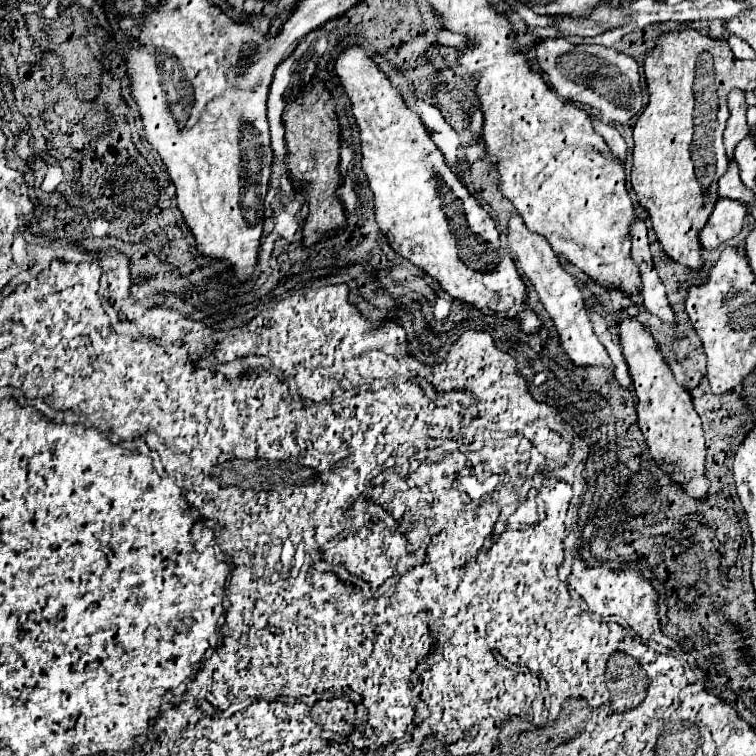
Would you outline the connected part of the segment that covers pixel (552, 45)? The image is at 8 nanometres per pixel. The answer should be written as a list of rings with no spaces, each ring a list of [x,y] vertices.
[[[545,39],[537,43],[535,49],[541,71],[549,77],[549,83],[565,101],[599,109],[603,121],[613,123],[629,123],[641,113],[641,75],[633,57],[603,45],[575,45],[567,39]]]

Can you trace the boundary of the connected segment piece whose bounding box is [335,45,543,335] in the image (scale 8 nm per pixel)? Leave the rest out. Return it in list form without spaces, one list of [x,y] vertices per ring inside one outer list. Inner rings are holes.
[[[357,45],[347,47],[335,61],[335,73],[339,75],[345,93],[353,101],[351,111],[361,131],[361,151],[363,151],[361,167],[375,195],[377,223],[385,233],[385,237],[389,239],[389,245],[393,247],[393,251],[397,251],[399,255],[409,259],[415,267],[419,267],[423,273],[433,277],[439,283],[439,287],[445,293],[449,293],[453,299],[467,303],[469,307],[477,309],[483,315],[507,315],[513,305],[519,305],[519,321],[517,321],[519,329],[527,335],[539,333],[543,329],[543,319],[539,319],[539,315],[525,305],[525,299],[529,293],[515,269],[513,259],[499,257],[499,233],[495,229],[493,219],[467,191],[467,187],[459,181],[459,177],[449,169],[443,153],[431,141],[419,115],[405,107],[397,89],[377,67],[377,63],[365,55],[363,47],[357,47]],[[513,277],[517,277],[517,295],[511,283],[507,287],[507,281],[515,281]]]

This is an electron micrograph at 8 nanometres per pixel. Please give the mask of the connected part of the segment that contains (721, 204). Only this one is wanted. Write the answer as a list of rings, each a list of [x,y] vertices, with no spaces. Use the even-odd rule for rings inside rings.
[[[719,199],[711,213],[711,221],[707,221],[701,233],[703,247],[709,251],[725,247],[729,239],[739,235],[739,231],[745,225],[745,217],[747,217],[745,205],[739,205],[737,201]]]

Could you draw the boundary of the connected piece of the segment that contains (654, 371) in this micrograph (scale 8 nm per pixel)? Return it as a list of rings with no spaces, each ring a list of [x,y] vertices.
[[[623,311],[623,321],[617,327],[621,337],[621,349],[629,365],[629,373],[633,379],[633,387],[639,399],[637,419],[641,433],[649,445],[649,453],[657,467],[667,473],[683,491],[699,501],[705,501],[709,495],[711,481],[705,473],[705,439],[701,429],[701,419],[693,409],[693,401],[689,393],[675,381],[669,365],[663,361],[651,333]]]

